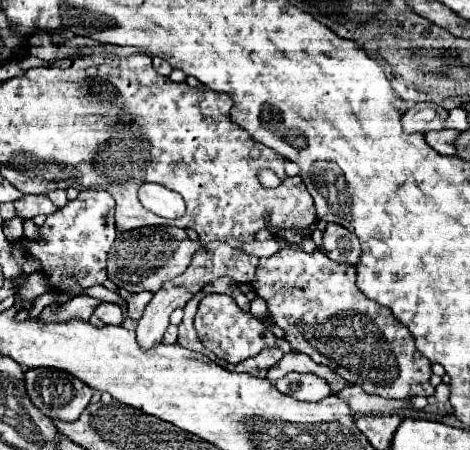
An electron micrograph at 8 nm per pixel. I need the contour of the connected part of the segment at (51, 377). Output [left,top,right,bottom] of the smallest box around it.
[25,369,93,421]

